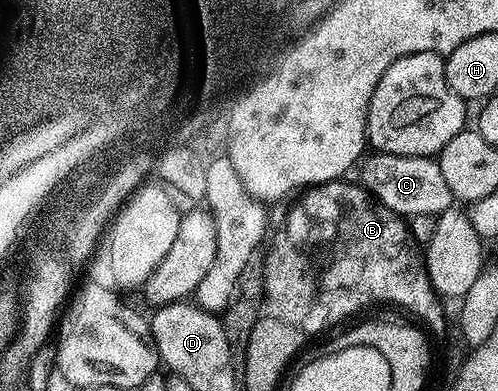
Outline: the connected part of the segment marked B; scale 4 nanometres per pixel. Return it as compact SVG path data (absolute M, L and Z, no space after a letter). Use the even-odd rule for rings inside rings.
M348 180L320 182L317 186L304 189L302 191L301 197L298 199L299 203L305 204L305 206L307 206L307 210L311 212L311 216L315 216L315 220L323 220L323 222L321 222L321 228L331 228L331 230L333 230L333 228L337 228L337 232L339 232L339 234L343 234L343 232L347 234L347 282L345 282L345 286L343 286L343 284L341 284L341 278L339 278L339 286L341 286L341 290L339 290L338 299L341 300L341 303L336 302L337 312L333 317L331 317L330 321L335 324L342 323L344 319L347 318L348 314L353 313L354 310L358 310L358 312L362 311L364 306L366 306L368 303L368 299L380 298L385 304L391 305L392 302L393 305L404 306L404 308L407 309L409 313L416 314L416 316L420 318L418 321L422 323L422 325L426 327L426 329L430 331L432 335L434 335L433 333L444 333L443 335L446 335L448 333L447 326L449 326L449 319L443 315L443 303L441 301L441 295L436 292L436 290L433 288L433 284L429 280L424 251L421 249L420 243L416 242L415 237L411 234L411 228L408 219L395 211L391 211L389 207L383 206L382 203L380 203L378 199L376 199L374 195L370 193L370 191L364 189L362 185L356 184L354 182L354 186L353 183L347 181Z

